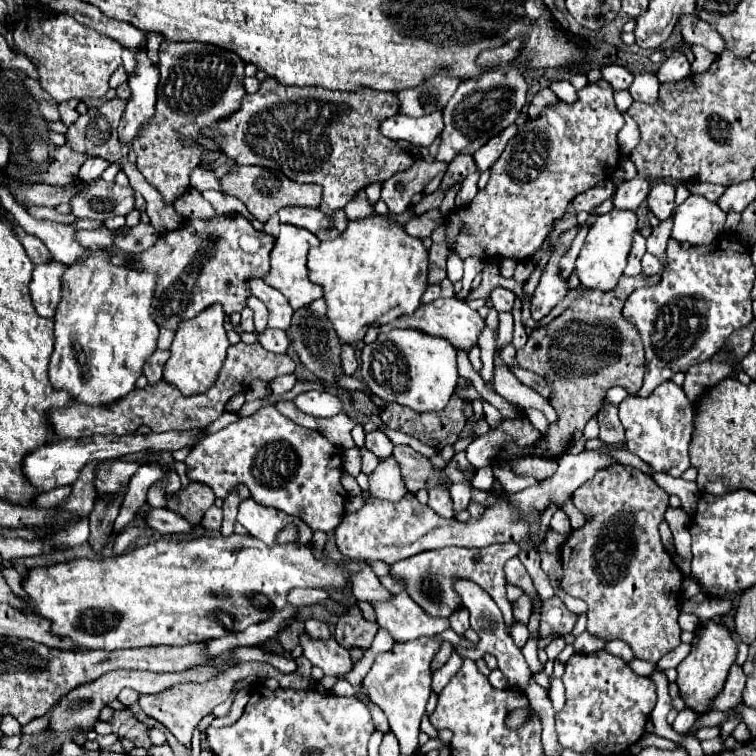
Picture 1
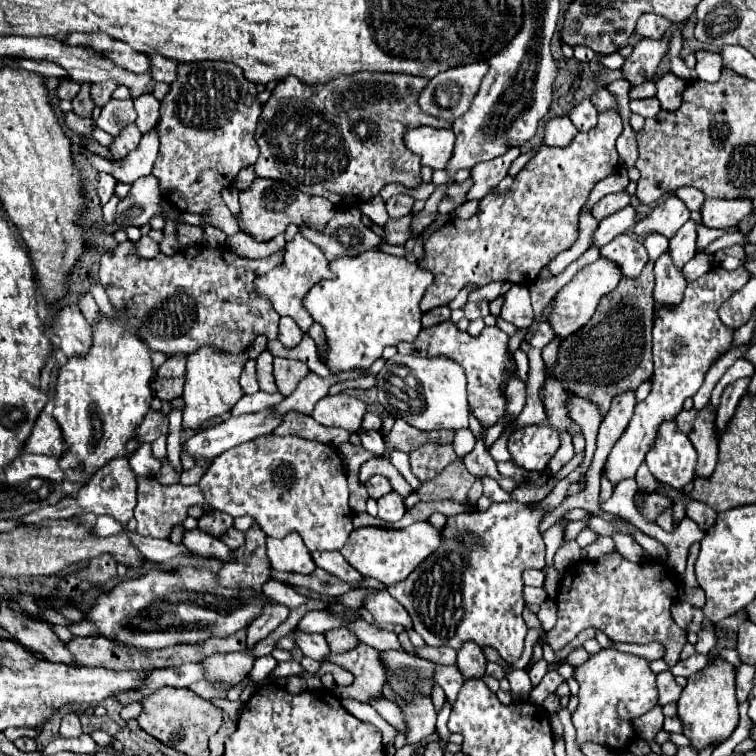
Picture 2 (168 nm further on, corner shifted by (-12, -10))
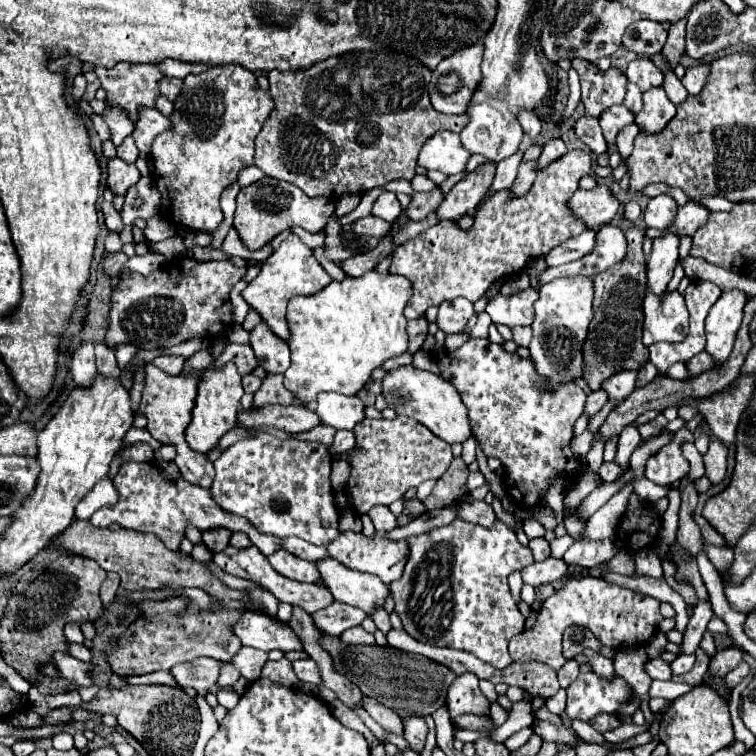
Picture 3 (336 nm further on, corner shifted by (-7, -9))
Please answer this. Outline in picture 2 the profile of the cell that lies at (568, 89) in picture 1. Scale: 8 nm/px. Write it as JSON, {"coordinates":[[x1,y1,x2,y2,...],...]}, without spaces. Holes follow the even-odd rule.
{"coordinates":[[586,99,582,101,578,107,572,109,570,113,570,121,574,123,574,127,578,131,590,131,598,125,598,111,596,107,592,107,592,103]]}

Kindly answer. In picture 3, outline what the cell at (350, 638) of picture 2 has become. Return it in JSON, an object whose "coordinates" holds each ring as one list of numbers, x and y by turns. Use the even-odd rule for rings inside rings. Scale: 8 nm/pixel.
{"coordinates":[[355,626,355,628,347,630,347,632,343,632,343,634,339,636,339,640,341,640,343,644,375,644,373,634,365,632,361,626]]}

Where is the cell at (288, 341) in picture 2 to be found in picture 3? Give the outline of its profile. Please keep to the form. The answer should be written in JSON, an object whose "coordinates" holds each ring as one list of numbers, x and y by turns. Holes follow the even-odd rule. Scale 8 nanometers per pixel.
{"coordinates":[[261,322,251,332,251,346,255,350,259,366,263,366,267,372,279,374,285,372,289,366,289,350,287,340,275,336,275,332]]}

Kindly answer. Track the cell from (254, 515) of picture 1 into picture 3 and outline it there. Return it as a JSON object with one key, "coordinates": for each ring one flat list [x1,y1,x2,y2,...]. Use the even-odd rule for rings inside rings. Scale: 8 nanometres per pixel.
{"coordinates":[[279,548,279,552,267,556,267,560,273,566,273,570,283,574,285,578,291,578,297,582,317,582,319,580,319,570,313,562,295,558,293,554,287,554,287,550,283,550,283,548]]}

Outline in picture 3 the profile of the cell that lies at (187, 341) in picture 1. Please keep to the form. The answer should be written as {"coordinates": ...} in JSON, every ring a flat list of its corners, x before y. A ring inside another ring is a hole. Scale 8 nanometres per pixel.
{"coordinates":[[227,362,223,368,215,368,209,366,201,372,199,376,199,386,197,386,197,398,195,398,195,408,193,408,193,418,185,430,185,438,189,442,189,446,197,452,209,452,211,448,217,446,219,438,229,432,235,426,235,416,241,408,239,400,243,396,243,388,241,388,241,376,237,374,235,366,231,362]]}

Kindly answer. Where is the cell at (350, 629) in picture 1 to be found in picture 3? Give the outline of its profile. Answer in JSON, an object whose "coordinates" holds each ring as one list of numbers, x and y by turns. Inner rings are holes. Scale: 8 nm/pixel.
{"coordinates":[[363,696,363,708,369,712,369,716,383,728,395,734,403,734,403,722,401,716,395,714,391,708,383,706,377,698,371,696]]}

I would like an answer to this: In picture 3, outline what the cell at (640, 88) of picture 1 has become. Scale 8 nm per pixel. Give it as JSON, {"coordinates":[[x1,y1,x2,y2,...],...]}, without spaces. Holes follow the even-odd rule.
{"coordinates":[[631,82,627,84,627,96,623,102,633,114,639,114,639,110,643,110,643,98,641,98,641,90,637,86,633,86]]}

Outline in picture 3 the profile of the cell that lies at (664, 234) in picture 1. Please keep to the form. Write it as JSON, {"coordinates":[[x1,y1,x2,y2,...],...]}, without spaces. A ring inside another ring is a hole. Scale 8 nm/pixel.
{"coordinates":[[647,290,643,310,645,310,645,324,643,324,645,346,651,346,661,340,681,342,687,336,689,312,679,292,651,294,651,290]]}

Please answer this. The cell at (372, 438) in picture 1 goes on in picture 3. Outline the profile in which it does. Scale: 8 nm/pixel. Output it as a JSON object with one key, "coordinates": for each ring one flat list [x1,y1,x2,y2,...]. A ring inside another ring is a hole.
{"coordinates":[[339,430,335,434,335,440,333,440,331,448,335,452,347,452,347,450,355,448,355,434,353,434,353,430]]}

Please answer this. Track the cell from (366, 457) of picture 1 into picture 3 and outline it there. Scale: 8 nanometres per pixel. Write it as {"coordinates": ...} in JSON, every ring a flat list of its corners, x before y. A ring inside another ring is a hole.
{"coordinates":[[397,416,393,420,365,418,353,430,357,436,357,446,363,452,349,458,351,478,347,480,345,492,353,498,357,514,365,514,377,504,389,506,411,486,419,486,425,480,437,480,453,460,451,446,447,446,447,442,435,438,431,430,407,416]]}

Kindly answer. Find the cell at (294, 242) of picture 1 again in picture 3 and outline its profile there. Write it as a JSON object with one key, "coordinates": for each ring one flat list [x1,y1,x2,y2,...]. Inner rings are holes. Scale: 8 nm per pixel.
{"coordinates":[[289,236,287,240,281,242,281,246,265,260,259,276,247,284,247,288,241,292,241,296,247,300,249,306,253,306,255,310,261,312,263,320,269,324,269,328,281,336,287,338,289,330,287,330,287,302,291,296,297,294,315,294,319,290,323,290,327,284,331,282,331,276,323,270,323,266,317,262,317,258,313,256,313,250,307,248,297,236]]}

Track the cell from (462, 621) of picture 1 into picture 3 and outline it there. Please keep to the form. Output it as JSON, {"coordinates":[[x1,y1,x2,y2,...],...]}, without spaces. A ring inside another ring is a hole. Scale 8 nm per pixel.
{"coordinates":[[461,674,449,686,447,706,451,710,451,718,473,712,473,714,489,714,489,700,479,690,479,678,471,674]]}

